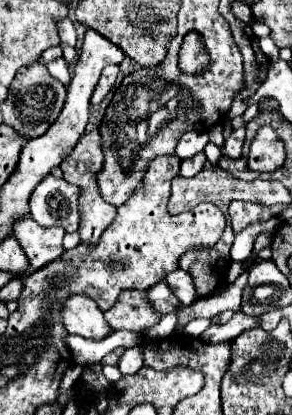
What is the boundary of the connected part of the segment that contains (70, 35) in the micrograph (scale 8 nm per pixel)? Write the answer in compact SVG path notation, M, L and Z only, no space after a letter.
M62 18L58 20L58 34L60 34L60 42L66 46L76 46L76 28L70 22L70 18Z

